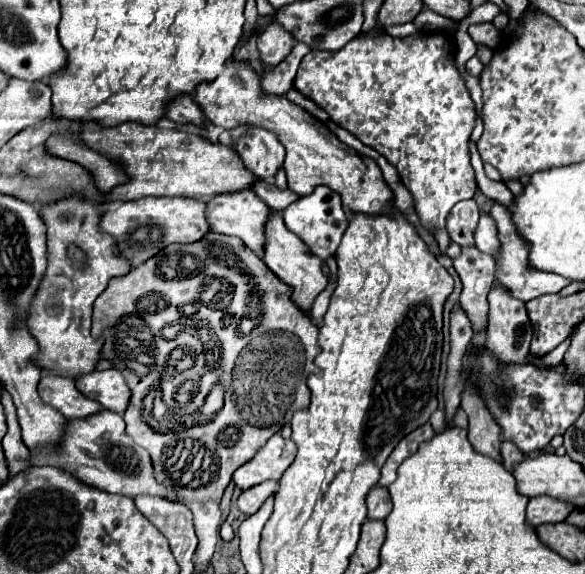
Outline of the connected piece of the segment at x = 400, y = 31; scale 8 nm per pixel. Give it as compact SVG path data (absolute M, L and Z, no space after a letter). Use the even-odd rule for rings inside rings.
M408 22L405 24L393 26L389 29L384 29L384 31L392 37L405 38L406 36L415 34L418 30L412 22Z

